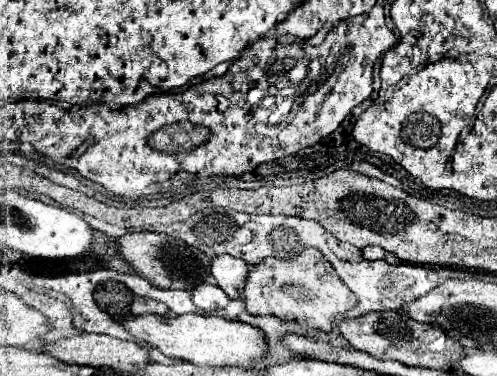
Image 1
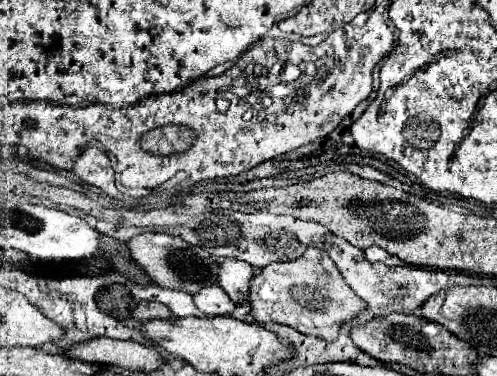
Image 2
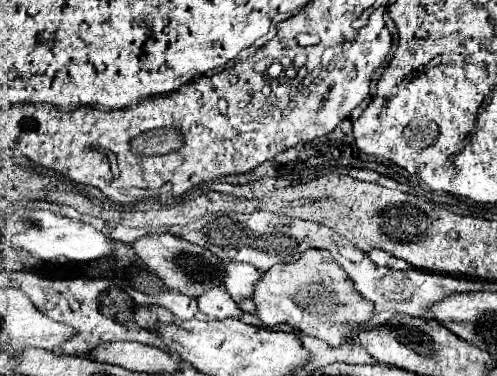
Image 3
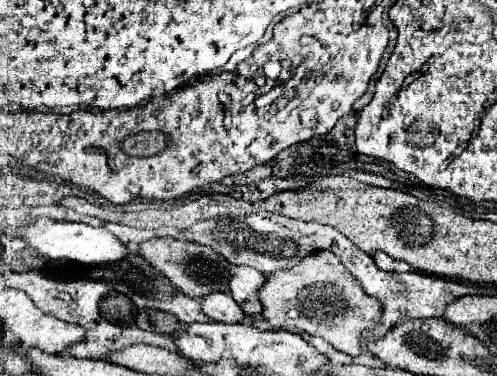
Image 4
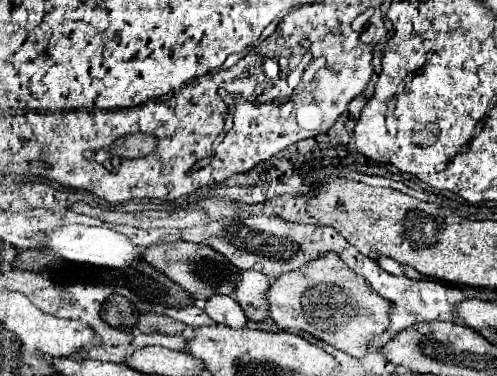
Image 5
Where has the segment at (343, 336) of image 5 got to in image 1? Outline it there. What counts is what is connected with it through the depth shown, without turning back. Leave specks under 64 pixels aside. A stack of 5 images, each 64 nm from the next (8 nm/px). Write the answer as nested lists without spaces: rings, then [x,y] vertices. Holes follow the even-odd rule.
[[[306,248],[292,260],[268,258],[250,268],[242,300],[250,314],[274,314],[282,320],[294,320],[308,330],[334,328],[334,318],[356,304],[356,296],[340,280],[332,264],[316,248]]]

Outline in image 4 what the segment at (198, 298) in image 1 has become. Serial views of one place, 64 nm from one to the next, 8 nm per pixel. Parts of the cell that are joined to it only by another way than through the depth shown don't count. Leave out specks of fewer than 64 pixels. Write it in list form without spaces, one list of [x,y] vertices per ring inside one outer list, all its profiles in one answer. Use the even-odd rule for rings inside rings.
[[[212,292],[212,294],[204,296],[202,312],[206,312],[206,316],[210,320],[228,322],[228,324],[242,322],[242,318],[244,318],[244,312],[240,310],[240,306],[232,300],[230,294],[224,294],[224,292]]]

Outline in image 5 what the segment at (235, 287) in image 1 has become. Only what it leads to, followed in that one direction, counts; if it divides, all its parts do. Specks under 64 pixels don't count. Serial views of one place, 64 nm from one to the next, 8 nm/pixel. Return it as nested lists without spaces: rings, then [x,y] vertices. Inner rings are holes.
[[[242,270],[240,280],[236,284],[234,298],[246,312],[248,320],[260,322],[268,318],[268,302],[266,302],[266,292],[270,288],[270,282],[264,274],[254,272],[254,270]]]

